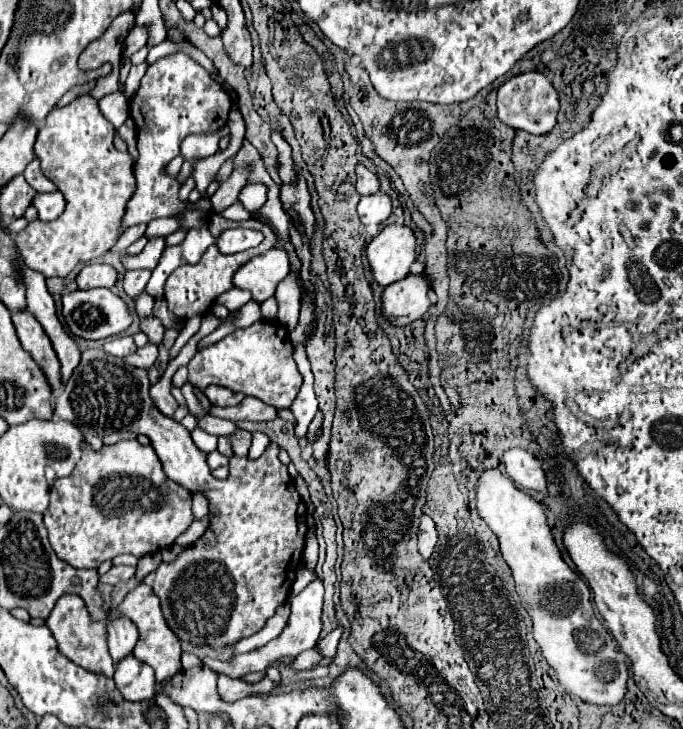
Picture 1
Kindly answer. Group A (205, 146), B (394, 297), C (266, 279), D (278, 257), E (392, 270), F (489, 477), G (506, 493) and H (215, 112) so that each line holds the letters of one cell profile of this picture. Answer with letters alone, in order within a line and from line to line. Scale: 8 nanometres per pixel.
A
B
C D
E
F G
H

